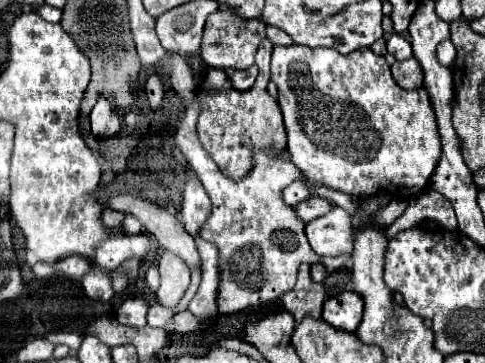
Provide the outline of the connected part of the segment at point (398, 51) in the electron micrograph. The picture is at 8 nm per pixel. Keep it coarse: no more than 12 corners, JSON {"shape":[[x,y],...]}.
{"shape":[[400,34],[388,38],[388,52],[396,60],[412,56],[412,46]]}

